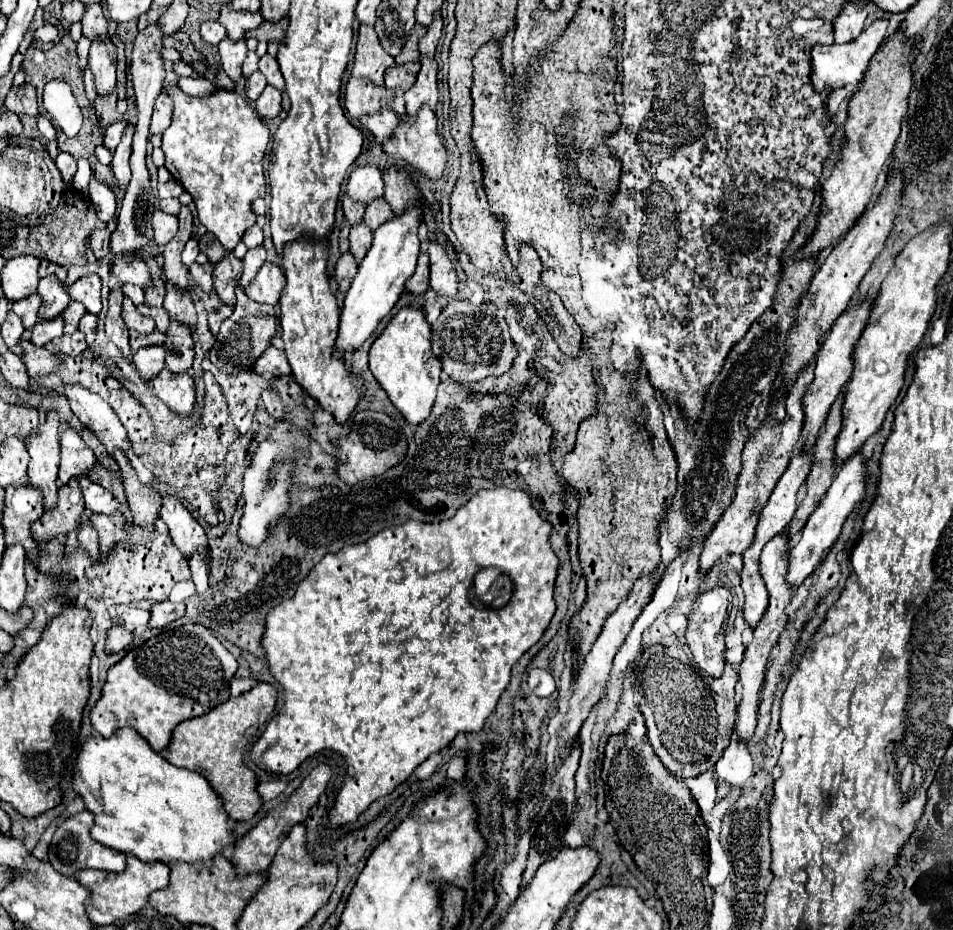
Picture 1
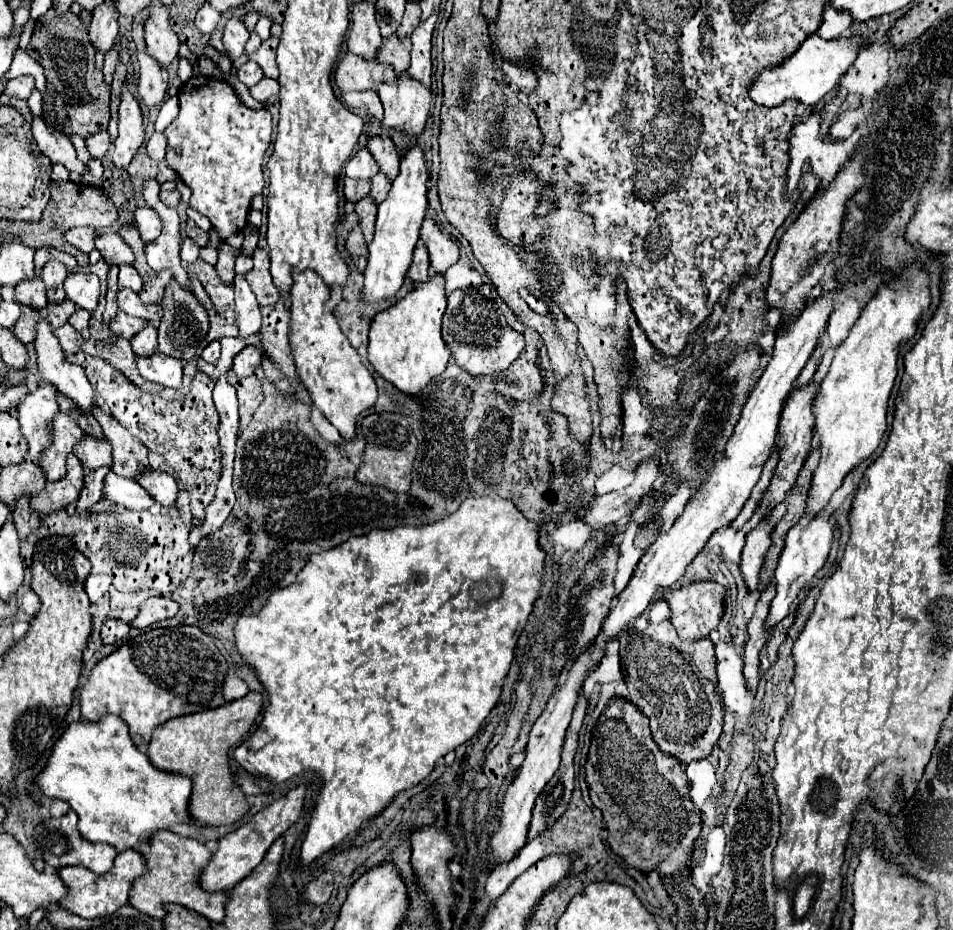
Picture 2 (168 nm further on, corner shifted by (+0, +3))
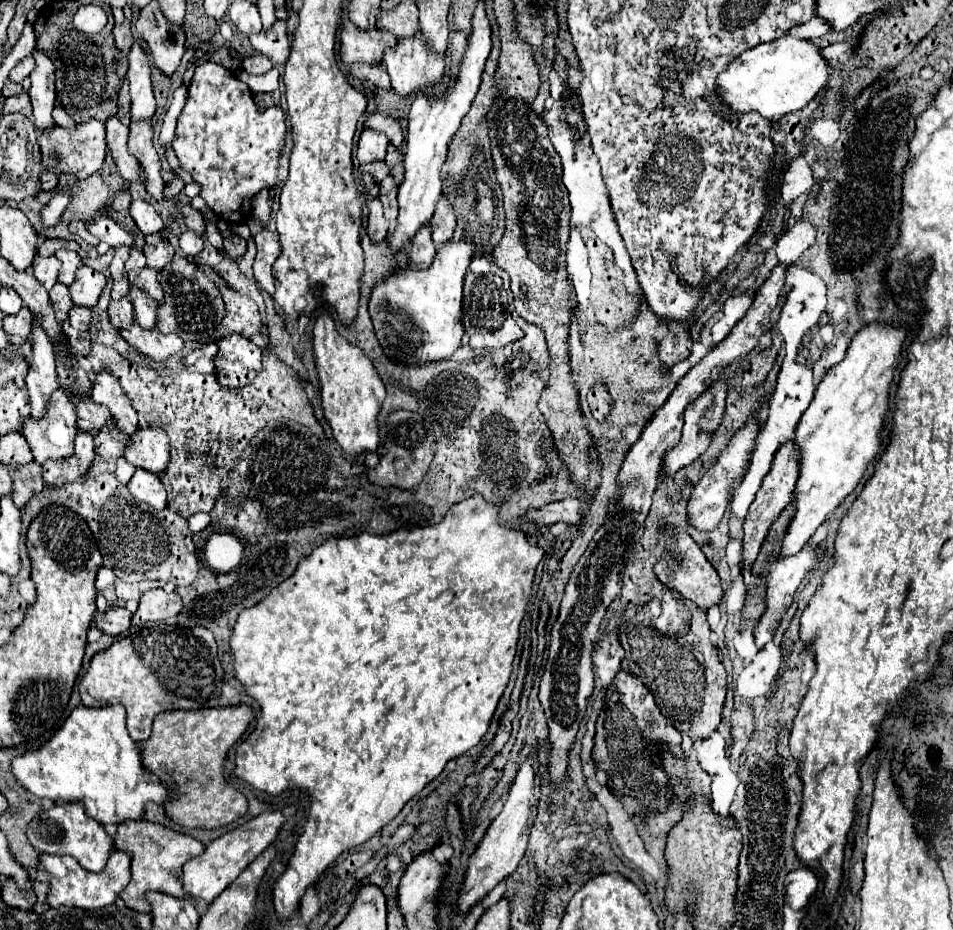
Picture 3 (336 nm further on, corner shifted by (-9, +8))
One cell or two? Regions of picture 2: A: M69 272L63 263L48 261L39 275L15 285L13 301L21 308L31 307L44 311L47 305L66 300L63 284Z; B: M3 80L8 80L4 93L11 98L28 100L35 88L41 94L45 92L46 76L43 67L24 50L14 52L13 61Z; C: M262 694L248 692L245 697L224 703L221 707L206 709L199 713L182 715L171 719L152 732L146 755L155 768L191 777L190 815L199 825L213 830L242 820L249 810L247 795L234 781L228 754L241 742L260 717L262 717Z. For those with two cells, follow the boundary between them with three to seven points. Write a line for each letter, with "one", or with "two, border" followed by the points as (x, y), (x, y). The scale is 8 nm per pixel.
A: two, border (39, 275), (44, 285), (48, 304)
B: two, border (8, 80), (15, 76), (30, 75), (34, 80), (35, 87)
C: one

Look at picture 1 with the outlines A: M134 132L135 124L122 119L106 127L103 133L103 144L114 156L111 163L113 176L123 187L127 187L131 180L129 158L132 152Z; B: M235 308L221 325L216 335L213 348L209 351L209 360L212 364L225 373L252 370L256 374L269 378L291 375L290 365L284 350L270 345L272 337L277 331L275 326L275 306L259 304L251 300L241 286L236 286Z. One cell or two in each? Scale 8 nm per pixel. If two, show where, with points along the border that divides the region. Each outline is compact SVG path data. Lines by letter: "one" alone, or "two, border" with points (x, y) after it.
A: two, border (126, 122), (120, 138), (113, 153)
B: two, border (271, 345), (252, 362), (251, 368)

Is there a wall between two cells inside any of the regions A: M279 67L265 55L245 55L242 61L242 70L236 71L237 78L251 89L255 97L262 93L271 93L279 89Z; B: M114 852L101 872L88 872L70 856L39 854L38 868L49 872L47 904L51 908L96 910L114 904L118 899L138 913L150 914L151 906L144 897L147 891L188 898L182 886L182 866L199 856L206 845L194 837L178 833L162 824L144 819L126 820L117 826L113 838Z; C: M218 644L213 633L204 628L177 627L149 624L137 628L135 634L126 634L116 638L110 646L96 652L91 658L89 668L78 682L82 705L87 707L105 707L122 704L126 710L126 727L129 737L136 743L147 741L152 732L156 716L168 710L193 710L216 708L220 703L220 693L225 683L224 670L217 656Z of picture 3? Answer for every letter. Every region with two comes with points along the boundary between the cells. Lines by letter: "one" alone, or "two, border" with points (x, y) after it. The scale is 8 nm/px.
A: two, border (275, 66), (262, 74), (251, 74), (241, 70)
B: two, border (114, 851), (124, 851), (130, 857), (129, 881), (120, 891), (119, 898)
C: one

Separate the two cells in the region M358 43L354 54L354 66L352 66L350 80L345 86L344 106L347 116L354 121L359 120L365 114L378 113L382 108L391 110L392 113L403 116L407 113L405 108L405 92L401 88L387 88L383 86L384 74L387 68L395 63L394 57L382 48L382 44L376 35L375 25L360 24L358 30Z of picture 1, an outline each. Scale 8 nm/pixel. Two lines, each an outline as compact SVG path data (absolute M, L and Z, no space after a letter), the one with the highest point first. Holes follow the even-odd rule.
M361 23L357 41L351 76L368 78L374 84L383 85L384 74L395 60L382 48L375 25Z
M350 76L345 89L344 106L347 116L354 121L365 114L378 113L382 108L391 110L398 117L407 113L405 92L401 88L387 88L374 84L368 78Z

